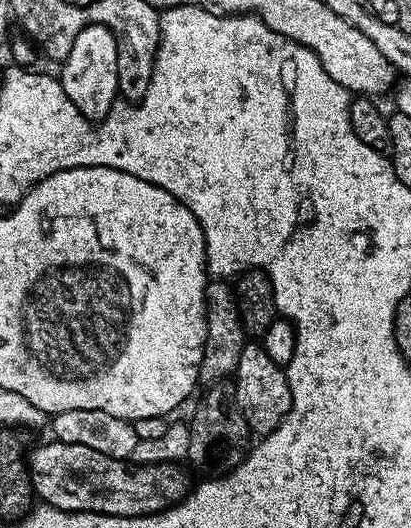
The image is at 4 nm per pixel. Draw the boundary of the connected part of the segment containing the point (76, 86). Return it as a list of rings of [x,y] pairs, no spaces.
[[[90,23],[80,33],[76,33],[76,41],[72,41],[72,53],[61,60],[60,78],[64,93],[68,93],[68,101],[76,105],[76,109],[85,119],[101,121],[114,108],[118,93],[118,54],[116,53],[116,37],[102,23]]]

